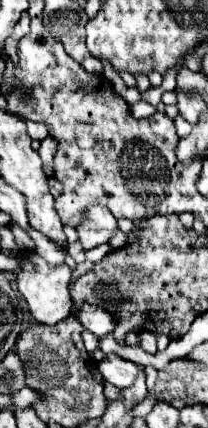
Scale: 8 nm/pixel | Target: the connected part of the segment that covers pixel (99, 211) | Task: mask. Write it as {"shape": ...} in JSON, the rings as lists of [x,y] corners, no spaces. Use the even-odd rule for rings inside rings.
{"shape":[[[90,206],[84,210],[76,230],[82,248],[90,250],[104,244],[118,230],[118,224],[112,212],[106,210],[104,206]]]}

